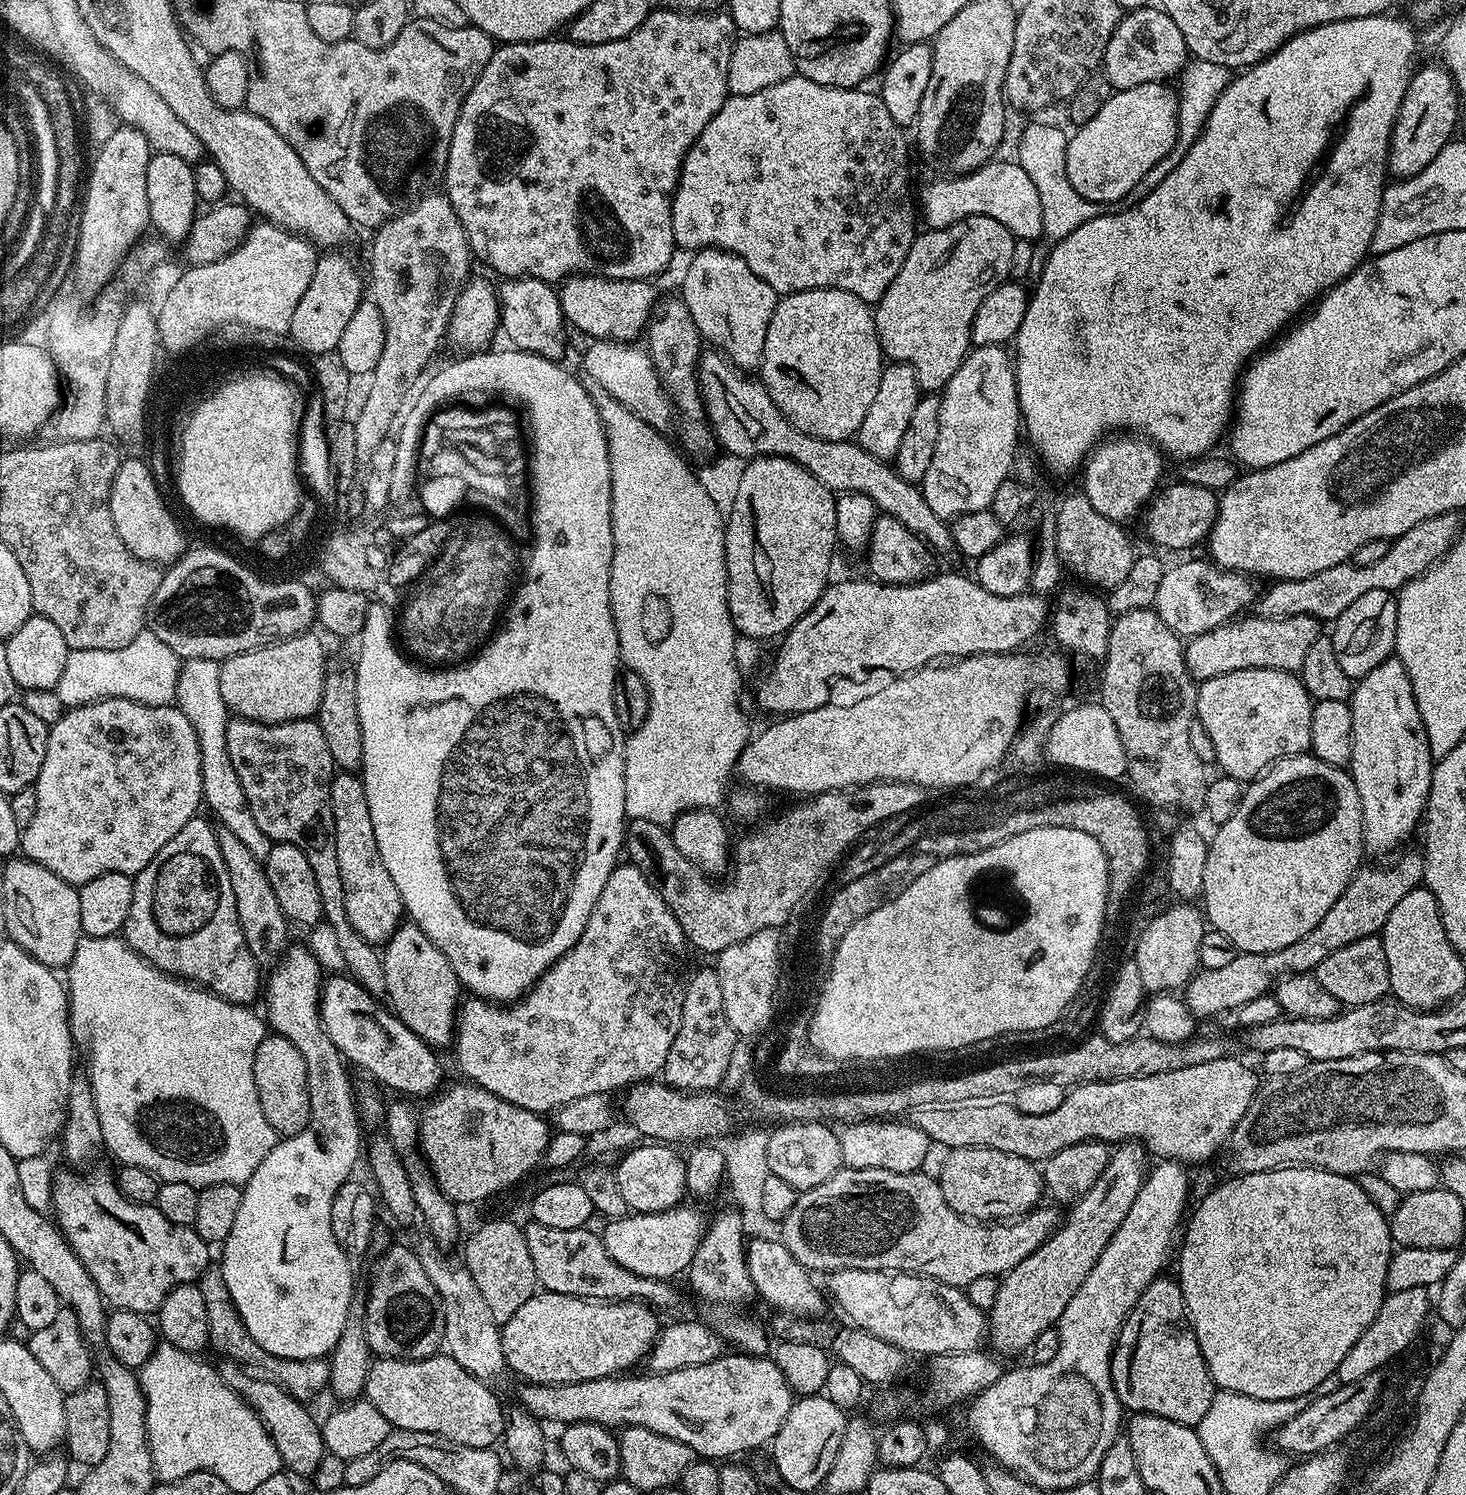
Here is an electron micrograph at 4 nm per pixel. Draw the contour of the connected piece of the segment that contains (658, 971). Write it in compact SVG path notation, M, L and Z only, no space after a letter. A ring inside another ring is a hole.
M630 862L621 863L610 874L610 878L606 878L606 886L602 886L602 894L586 922L586 930L582 930L576 945L562 959L550 965L519 1000L507 1006L479 998L468 998L461 1003L454 1037L456 1060L460 1063L461 1070L468 1075L465 1077L479 1088L490 1090L490 1094L509 1100L514 1106L541 1114L555 1113L563 1104L569 1104L578 1098L613 1094L612 1092L616 1091L619 1093L633 1084L659 1077L664 1071L666 1054L670 1054L670 1046L678 1034L678 1026L682 1026L682 1002L686 983L684 948L686 949L686 941L682 926L678 926L678 918L674 918L670 906L662 902L656 887L649 882L646 874L642 874L642 870L638 870Z

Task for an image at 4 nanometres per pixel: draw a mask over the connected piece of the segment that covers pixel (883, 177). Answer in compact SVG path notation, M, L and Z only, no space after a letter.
M794 74L782 82L777 82L774 86L766 86L766 90L758 90L758 94L746 94L745 96L729 95L728 99L724 101L724 104L718 110L718 114L714 114L714 118L710 118L710 122L706 122L706 130L702 130L702 134L698 134L694 146L690 146L686 158L680 163L680 181L676 184L676 193L672 195L672 225L674 226L674 238L676 239L677 249L692 248L691 250L699 250L701 248L721 248L727 252L732 252L738 258L742 258L742 262L746 262L746 266L750 266L750 270L754 270L754 274L758 274L758 278L762 278L762 282L770 285L780 296L788 296L791 292L814 290L815 288L837 288L862 298L869 306L879 302L882 294L886 294L890 282L894 282L898 270L902 270L902 262L906 262L906 254L910 254L910 246L916 241L918 235L918 227L916 228L916 220L918 224L918 212L917 209L916 212L912 209L912 196L908 193L909 137L907 140L904 137L907 136L905 129L900 128L898 122L894 122L894 118L890 118L890 113L886 110L886 102L882 102L882 98L875 91L863 92L864 90L860 86L855 88L826 86L825 84L814 82L805 76Z

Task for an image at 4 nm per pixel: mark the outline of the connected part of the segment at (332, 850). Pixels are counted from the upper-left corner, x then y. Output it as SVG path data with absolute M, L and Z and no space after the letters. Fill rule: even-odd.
M241 716L229 719L226 726L226 750L230 753L230 763L234 765L234 770L238 774L238 782L242 782L242 794L246 794L246 802L250 806L250 814L254 814L254 822L258 822L258 827L262 829L262 834L266 834L277 844L289 844L290 846L298 846L298 850L302 850L302 854L306 854L306 859L310 862L310 867L314 869L314 882L318 882L318 894L322 898L322 910L324 911L323 919L328 920L328 924L332 927L332 936L336 939L336 948L340 951L340 956L344 959L347 975L358 981L370 995L380 998L386 993L386 970L384 969L384 957L381 949L377 945L366 942L366 938L362 938L362 934L358 934L358 930L354 930L354 926L350 926L350 917L346 915L346 890L342 886L342 870L338 867L338 846L334 846L334 814L330 806L330 786L332 785L332 777L336 775L338 769L334 758L330 758L330 749L326 746L326 737L322 734L322 726L319 719L309 718L306 720L287 720L281 724L263 724L257 720L247 720Z

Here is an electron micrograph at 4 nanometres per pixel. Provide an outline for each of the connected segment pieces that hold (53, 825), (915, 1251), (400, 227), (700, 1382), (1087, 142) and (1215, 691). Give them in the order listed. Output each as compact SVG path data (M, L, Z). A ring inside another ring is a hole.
M107 696L105 700L99 700L93 704L83 704L77 708L69 708L60 715L58 720L51 724L48 730L48 741L46 742L46 754L42 758L42 770L38 770L38 778L34 785L36 797L38 798L38 810L34 810L34 818L30 818L30 822L23 825L20 833L20 852L23 859L38 862L40 866L46 866L46 870L50 870L50 874L58 874L58 878L62 878L67 884L75 884L77 886L88 886L94 878L98 878L102 874L110 874L117 872L118 874L126 874L135 877L146 866L150 866L150 858L154 858L154 854L158 854L158 850L162 850L162 846L166 846L166 842L170 842L170 838L174 838L174 834L178 834L178 830L182 830L182 826L186 826L186 822L197 819L199 808L202 808L204 799L204 791L202 790L202 754L198 746L198 734L194 734L194 726L190 722L190 718L186 718L186 714L182 714L182 710L172 704L166 706L150 706L143 705L142 702L130 701L126 698L118 698L117 696Z
M841 1167L840 1171L834 1173L822 1186L809 1188L797 1195L790 1214L786 1214L786 1218L782 1222L782 1234L779 1239L784 1241L784 1245L788 1247L790 1254L794 1254L794 1258L798 1258L798 1262L802 1267L816 1274L819 1274L819 1272L824 1272L823 1274L834 1273L839 1268L857 1268L858 1270L874 1270L875 1272L911 1272L914 1276L929 1276L935 1280L942 1281L943 1284L967 1289L968 1284L974 1282L974 1278L1003 1277L1005 1272L1014 1270L1014 1266L1018 1266L1018 1262L1022 1262L1022 1258L1034 1254L1034 1250L1038 1250L1038 1246L1042 1246L1053 1236L1062 1223L1062 1212L1059 1212L1056 1208L1044 1207L1037 1206L1031 1212L1026 1212L1023 1216L1013 1218L1007 1222L977 1222L971 1218L958 1215L948 1205L940 1189L940 1181L937 1177L927 1176L921 1171L898 1174L890 1170L874 1170L873 1168L858 1170L857 1168Z
M432 195L421 196L412 207L392 220L387 220L385 224L381 224L375 229L373 235L376 237L372 240L372 257L368 260L368 272L366 268L366 288L371 300L375 302L382 314L386 342L382 344L382 358L378 358L378 366L374 366L374 370L367 377L368 393L364 396L364 405L361 406L360 413L354 416L354 434L356 435L354 447L358 450L358 469L360 470L367 469L370 458L374 458L375 448L382 441L389 439L410 393L425 375L424 367L431 362L432 355L439 350L440 342L443 343L456 305L456 297L460 289L468 283L470 279L468 271L471 270L472 264L474 265L466 230L462 230L462 222L454 206L450 206L447 195Z
M721 1354L705 1364L648 1376L621 1374L573 1384L524 1382L519 1385L519 1403L541 1421L557 1420L560 1426L578 1422L594 1422L613 1430L642 1426L654 1434L686 1442L697 1457L724 1462L739 1457L739 1452L771 1445L794 1399L775 1359L732 1355L736 1356Z
M1146 82L1142 86L1122 88L1113 91L1112 97L1090 118L1090 122L1079 125L1068 137L1066 150L1066 174L1074 190L1092 203L1101 206L1116 206L1130 194L1134 186L1142 180L1156 162L1167 155L1173 155L1178 144L1178 106L1177 93L1168 89L1167 83Z
M1265 668L1234 670L1230 674L1218 674L1197 687L1195 719L1206 730L1206 734L1210 734L1210 742L1214 742L1215 767L1230 778L1251 782L1267 772L1277 760L1285 756L1299 756L1311 749L1310 718L1313 703L1312 695L1295 672Z

